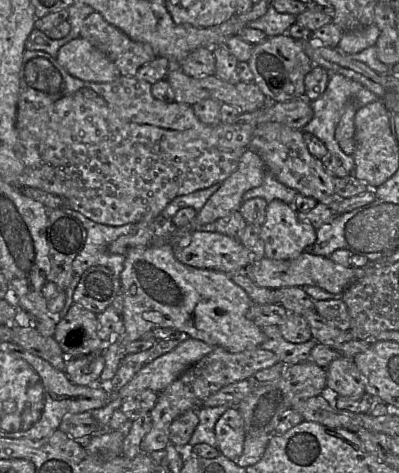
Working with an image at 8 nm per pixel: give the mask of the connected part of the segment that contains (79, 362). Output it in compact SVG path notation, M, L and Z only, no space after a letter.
M103 349L88 355L68 357L65 373L75 385L92 386L98 384L104 368Z

